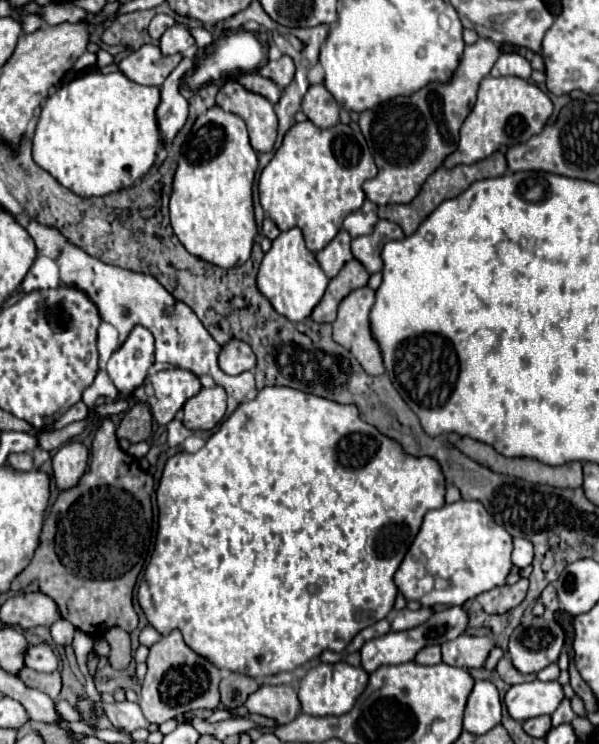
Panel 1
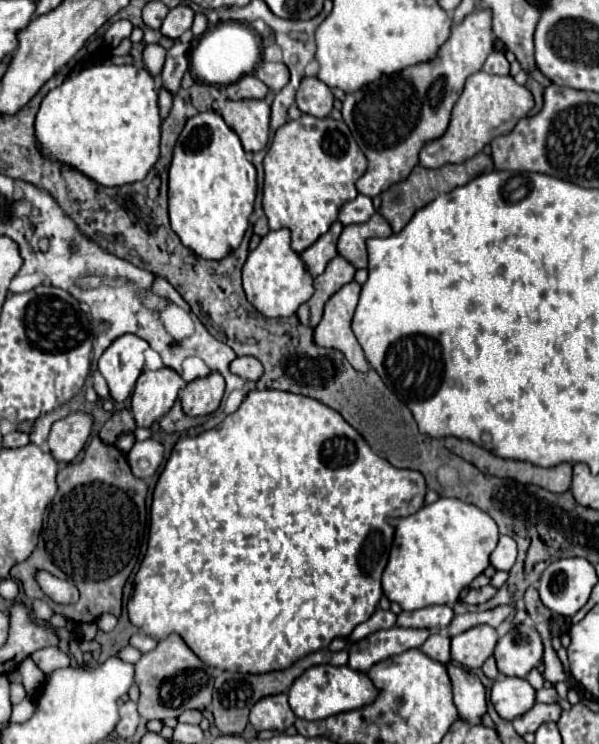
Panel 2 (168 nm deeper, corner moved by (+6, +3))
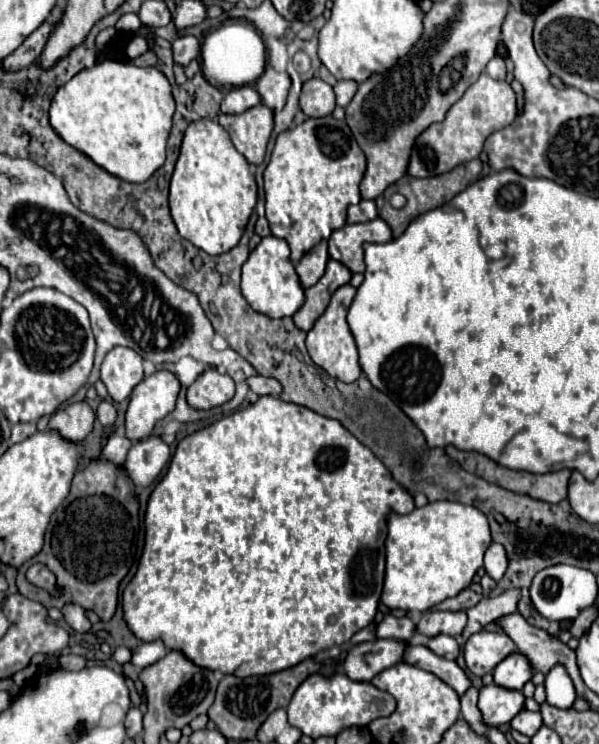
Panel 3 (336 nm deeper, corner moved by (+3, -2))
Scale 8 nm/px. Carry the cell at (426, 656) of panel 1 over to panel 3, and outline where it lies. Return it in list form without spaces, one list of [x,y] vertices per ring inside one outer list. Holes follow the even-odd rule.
[[[439,634],[439,636],[433,636],[427,644],[437,656],[441,658],[447,658],[447,660],[455,660],[459,656],[459,644],[453,636],[447,636],[447,634]]]

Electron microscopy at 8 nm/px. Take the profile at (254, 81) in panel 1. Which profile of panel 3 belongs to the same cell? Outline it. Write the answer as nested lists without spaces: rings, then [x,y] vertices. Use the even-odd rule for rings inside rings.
[[[241,86],[233,88],[225,94],[221,102],[221,114],[241,114],[261,102],[261,96],[253,86]]]

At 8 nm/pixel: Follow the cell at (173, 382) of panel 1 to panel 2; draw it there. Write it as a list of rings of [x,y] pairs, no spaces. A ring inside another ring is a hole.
[[[170,367],[142,371],[132,393],[132,415],[138,427],[150,427],[154,421],[166,415],[184,385],[184,379]]]

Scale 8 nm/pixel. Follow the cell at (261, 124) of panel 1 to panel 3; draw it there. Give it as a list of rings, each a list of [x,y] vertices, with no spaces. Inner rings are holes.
[[[265,104],[253,106],[243,114],[219,114],[219,124],[229,132],[235,148],[249,164],[259,166],[267,152],[273,130],[273,110]]]

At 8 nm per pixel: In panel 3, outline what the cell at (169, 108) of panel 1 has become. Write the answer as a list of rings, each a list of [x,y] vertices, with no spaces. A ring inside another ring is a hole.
[[[191,34],[179,36],[173,40],[173,58],[175,58],[175,62],[187,66],[193,58],[199,56],[199,48],[201,48],[201,44],[195,36],[191,36]]]

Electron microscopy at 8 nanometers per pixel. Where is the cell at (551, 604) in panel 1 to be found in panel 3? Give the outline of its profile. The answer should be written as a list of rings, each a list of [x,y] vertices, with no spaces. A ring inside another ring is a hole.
[[[525,592],[523,596],[521,596],[521,600],[519,600],[519,604],[517,604],[517,612],[531,624],[531,626],[535,626],[535,628],[541,628],[541,630],[549,630],[549,626],[551,626],[551,622],[549,620],[545,620],[535,608],[533,608],[533,604],[531,604],[531,598],[529,598],[529,594]]]

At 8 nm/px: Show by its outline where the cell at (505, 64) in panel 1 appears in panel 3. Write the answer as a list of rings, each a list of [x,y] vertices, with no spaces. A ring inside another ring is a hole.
[[[495,56],[495,58],[487,64],[485,72],[487,72],[491,78],[495,78],[495,80],[505,80],[505,62],[503,62],[503,58]]]

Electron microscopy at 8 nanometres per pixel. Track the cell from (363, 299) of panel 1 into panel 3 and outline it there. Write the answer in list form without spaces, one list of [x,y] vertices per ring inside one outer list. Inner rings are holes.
[[[351,284],[341,286],[339,290],[335,290],[335,294],[329,300],[329,306],[325,308],[325,312],[317,318],[315,326],[307,332],[307,352],[311,356],[311,360],[321,366],[327,374],[331,374],[333,378],[339,378],[341,382],[355,382],[361,376],[361,366],[359,366],[359,356],[357,356],[357,346],[353,340],[353,334],[347,326],[347,310],[355,298],[355,288]]]

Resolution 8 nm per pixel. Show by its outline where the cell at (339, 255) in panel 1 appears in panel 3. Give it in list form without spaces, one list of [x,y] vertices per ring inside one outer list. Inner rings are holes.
[[[319,242],[317,246],[313,246],[295,266],[299,282],[303,288],[309,288],[313,284],[317,284],[317,280],[323,276],[325,266],[327,266],[329,254],[327,254],[327,242]]]

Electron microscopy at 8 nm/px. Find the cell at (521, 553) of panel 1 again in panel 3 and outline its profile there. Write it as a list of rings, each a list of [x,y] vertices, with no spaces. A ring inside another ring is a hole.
[[[491,544],[485,552],[485,570],[487,574],[493,578],[493,580],[501,580],[505,570],[507,570],[507,556],[505,556],[505,550],[503,546],[499,544]]]

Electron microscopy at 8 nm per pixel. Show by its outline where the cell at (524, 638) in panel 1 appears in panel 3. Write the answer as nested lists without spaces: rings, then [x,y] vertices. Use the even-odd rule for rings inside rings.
[[[519,652],[507,656],[493,670],[493,682],[507,690],[523,690],[525,682],[529,682],[529,680],[531,680],[529,660]]]

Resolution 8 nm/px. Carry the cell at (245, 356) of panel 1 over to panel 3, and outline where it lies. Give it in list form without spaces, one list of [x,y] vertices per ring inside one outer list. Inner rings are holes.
[[[251,376],[247,380],[249,388],[253,392],[257,392],[259,396],[265,396],[265,394],[271,394],[271,396],[279,396],[283,392],[283,386],[275,380],[275,378],[265,378],[265,376]]]

